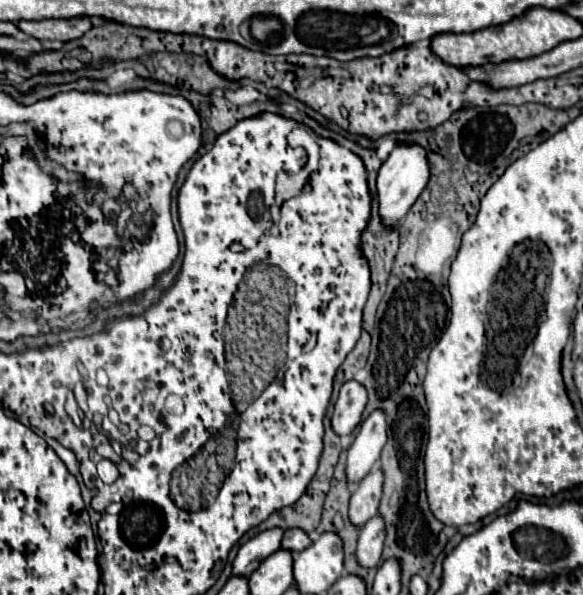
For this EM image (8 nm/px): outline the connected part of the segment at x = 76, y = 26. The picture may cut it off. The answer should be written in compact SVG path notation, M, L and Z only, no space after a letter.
M43 19L43 21L23 21L17 27L41 41L73 41L83 37L93 25L89 19Z

